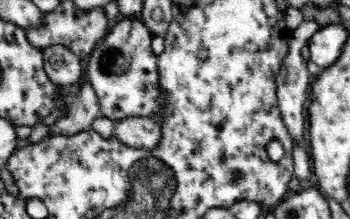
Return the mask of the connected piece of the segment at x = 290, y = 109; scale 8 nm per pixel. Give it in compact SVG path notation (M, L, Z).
M317 19L303 20L301 25L293 31L294 37L291 39L291 43L289 43L290 51L288 57L282 66L281 73L277 75L277 97L279 98L280 114L294 143L303 149L307 147L307 135L305 135L305 125L307 125L305 123L305 103L307 103L307 99L310 99L309 88L312 86L314 78L307 69L306 62L301 55L301 50L305 42L321 29L322 27L317 23Z

